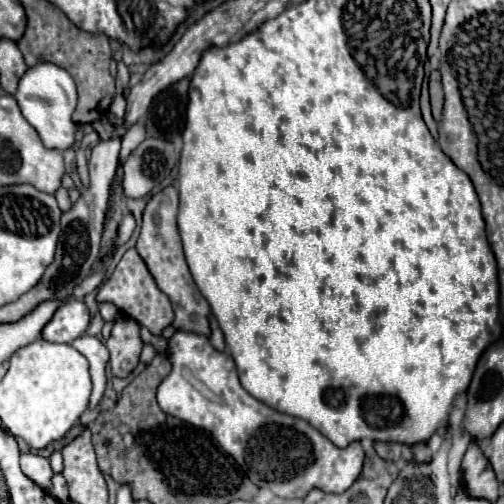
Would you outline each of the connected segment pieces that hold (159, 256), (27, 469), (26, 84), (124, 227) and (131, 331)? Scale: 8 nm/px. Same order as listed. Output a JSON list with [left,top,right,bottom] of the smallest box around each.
[[136,187,210,337],[20,453,52,489],[16,63,76,151],[112,213,136,253],[106,317,142,379]]

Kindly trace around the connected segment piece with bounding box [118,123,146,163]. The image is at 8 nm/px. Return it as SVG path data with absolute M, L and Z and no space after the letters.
M138 123L134 125L124 137L122 137L122 149L120 149L120 159L118 163L124 163L128 159L128 155L146 139L146 131L144 131L144 125Z

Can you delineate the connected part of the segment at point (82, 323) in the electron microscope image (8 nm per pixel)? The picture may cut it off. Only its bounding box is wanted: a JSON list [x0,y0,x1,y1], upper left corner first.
[42,299,90,343]

